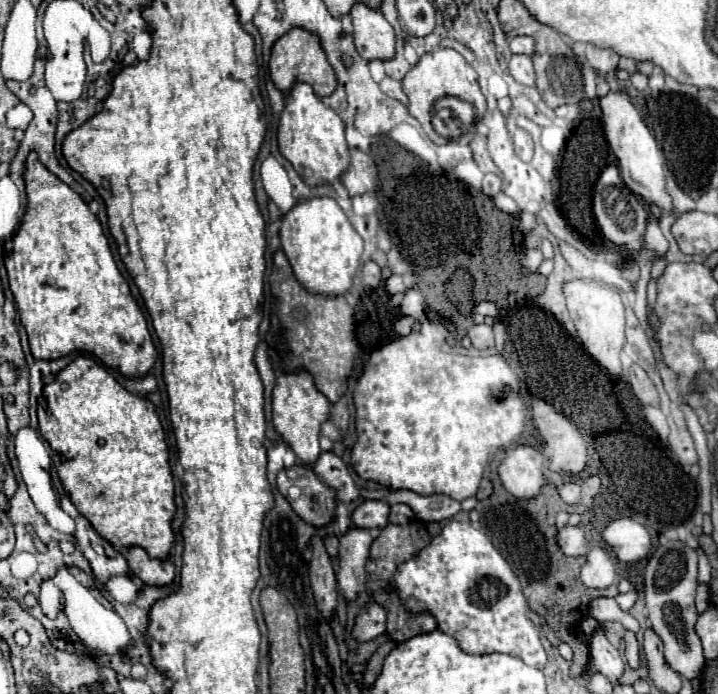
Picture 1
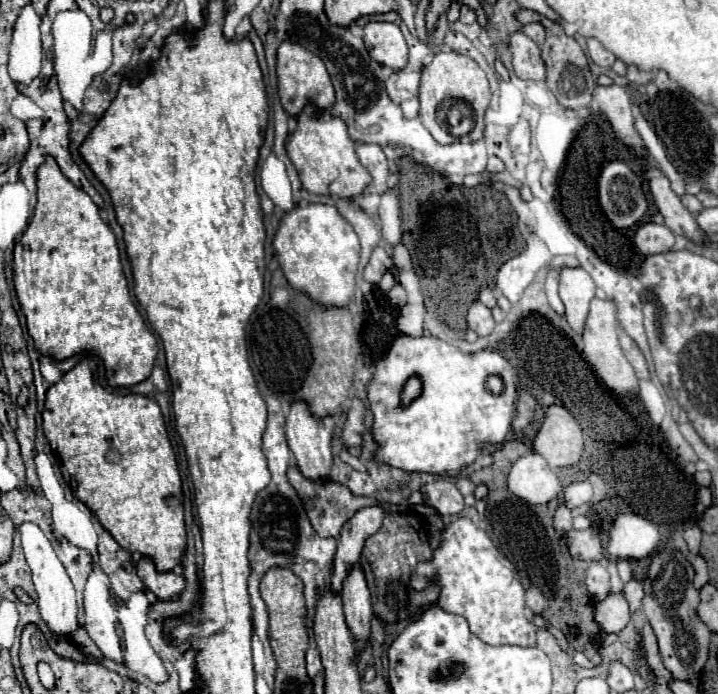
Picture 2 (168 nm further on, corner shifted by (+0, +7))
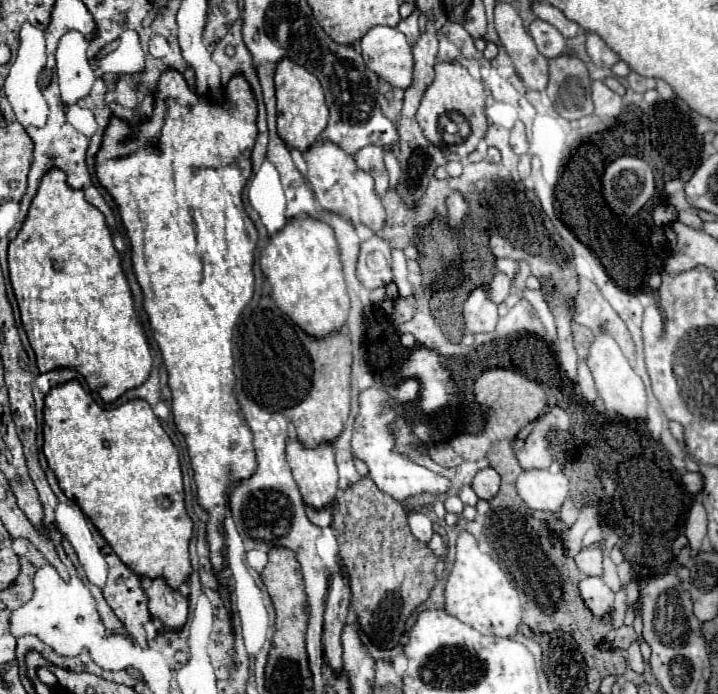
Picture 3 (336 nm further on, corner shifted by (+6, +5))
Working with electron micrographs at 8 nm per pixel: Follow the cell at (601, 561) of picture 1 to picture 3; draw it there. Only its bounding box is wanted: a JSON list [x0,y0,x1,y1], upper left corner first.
[580,576,614,618]

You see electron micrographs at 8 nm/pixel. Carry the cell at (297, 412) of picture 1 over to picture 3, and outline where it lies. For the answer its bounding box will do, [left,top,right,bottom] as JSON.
[286,440,338,510]

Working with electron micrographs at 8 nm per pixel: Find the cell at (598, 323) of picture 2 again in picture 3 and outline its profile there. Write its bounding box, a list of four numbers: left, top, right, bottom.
[588,332,648,422]

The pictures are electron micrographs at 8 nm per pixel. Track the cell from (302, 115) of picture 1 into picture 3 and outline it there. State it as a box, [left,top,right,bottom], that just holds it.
[304,142,386,232]

